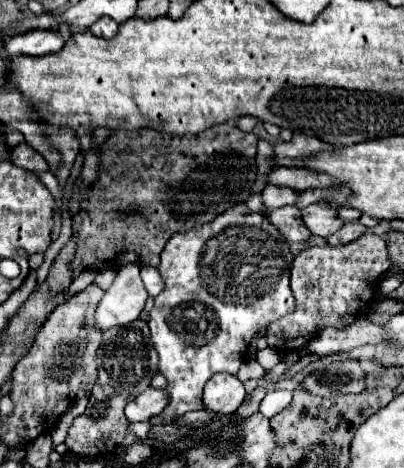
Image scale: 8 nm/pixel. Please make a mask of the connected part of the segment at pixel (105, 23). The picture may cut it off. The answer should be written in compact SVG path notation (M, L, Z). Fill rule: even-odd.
M100 18L100 20L96 20L88 30L90 30L94 36L100 36L100 38L114 38L116 32L118 32L118 24L112 22L112 18Z

